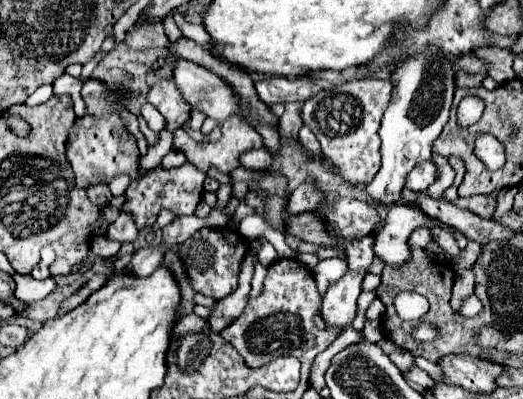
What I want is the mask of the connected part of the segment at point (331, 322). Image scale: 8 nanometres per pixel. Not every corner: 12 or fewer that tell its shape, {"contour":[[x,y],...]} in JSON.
{"contour":[[348,272],[322,300],[328,330],[344,330],[356,316],[364,274]]}

